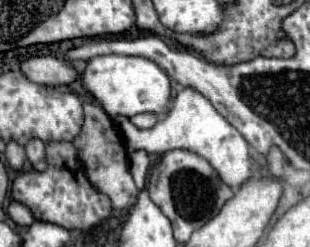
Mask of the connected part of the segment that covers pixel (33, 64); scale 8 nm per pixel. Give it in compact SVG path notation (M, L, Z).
M30 57L20 63L20 71L38 85L68 85L78 77L68 63L56 57Z

